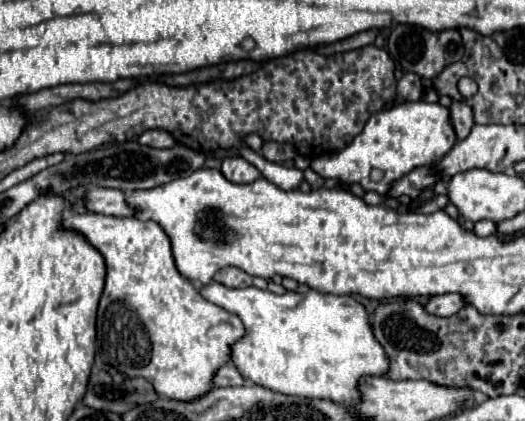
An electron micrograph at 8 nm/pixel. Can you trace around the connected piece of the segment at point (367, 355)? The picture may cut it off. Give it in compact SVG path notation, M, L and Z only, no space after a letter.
M211 282L199 290L199 294L221 306L227 312L233 312L241 318L245 326L245 336L231 344L231 362L237 372L263 388L289 394L289 396L305 396L305 398L327 398L337 404L357 404L359 390L357 380L365 374L383 376L389 368L389 360L385 360L385 352L377 340L373 340L373 330L369 328L369 316L363 304L353 300L351 296L335 296L321 294L317 290L309 290L307 294L287 292L273 294L261 288L227 288L219 282Z

